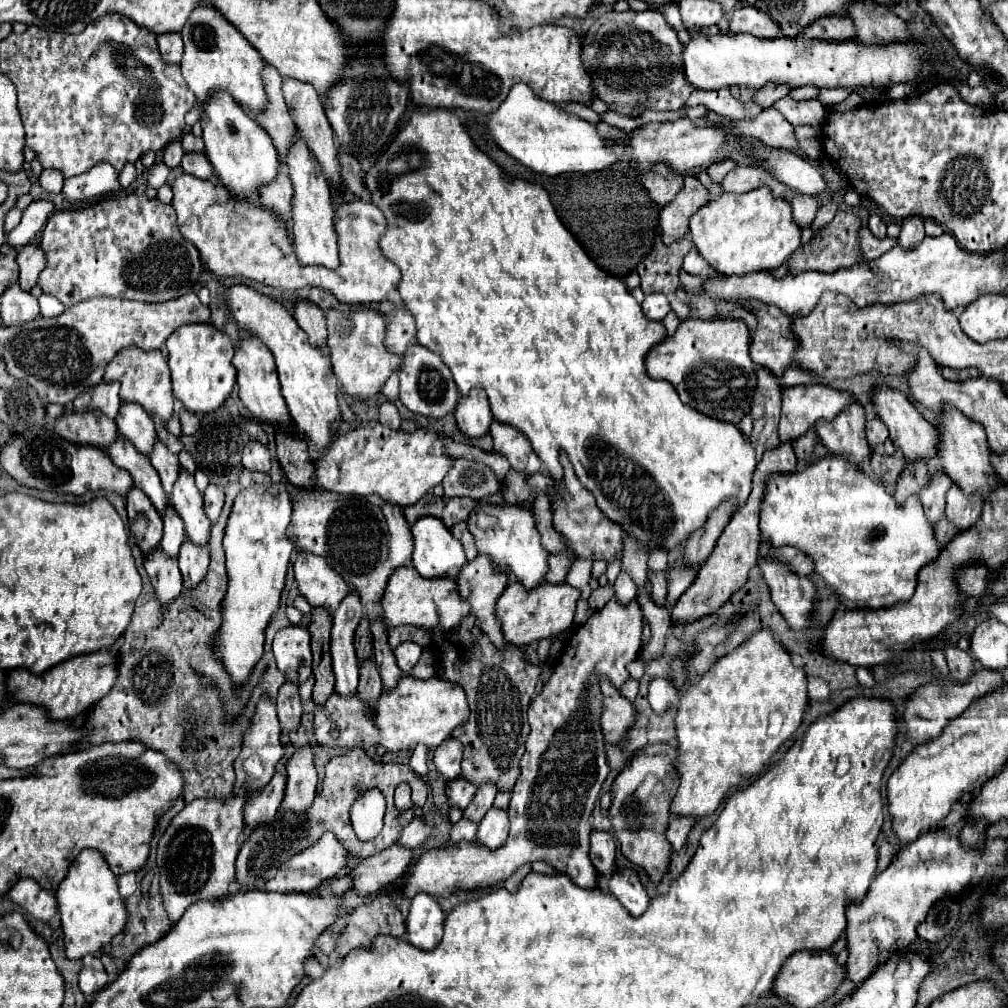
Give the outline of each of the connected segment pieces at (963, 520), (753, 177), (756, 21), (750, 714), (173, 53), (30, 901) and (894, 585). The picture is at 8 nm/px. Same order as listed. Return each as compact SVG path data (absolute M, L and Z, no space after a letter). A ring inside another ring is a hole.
M953 484L947 492L947 516L951 522L957 524L959 530L965 530L977 522L981 516L983 498L977 498L975 494L963 494L963 490Z
M737 166L733 168L721 182L723 190L725 192L735 192L735 194L741 194L741 192L751 192L759 186L767 186L773 196L789 196L789 188L785 184L781 184L779 180L775 180L769 172L761 170L759 166Z
M753 6L737 8L731 14L729 32L735 32L735 34L747 32L747 34L753 34L757 38L777 38L777 36L781 36L779 26L767 14L763 14L761 10L753 8Z
M761 630L727 656L721 656L701 676L701 682L691 684L681 696L677 696L675 707L675 730L679 740L675 768L681 784L669 810L675 816L703 818L711 816L721 800L735 788L749 786L749 782L767 766L777 748L797 730L807 708L807 676L801 668L793 666L791 656L775 642L773 634L769 630ZM773 714L781 716L779 724L771 724Z
M159 34L157 36L159 52L167 64L177 64L183 54L183 40L179 34Z
M21 878L11 890L9 898L19 904L29 916L49 922L57 912L57 900L55 894L49 894L49 890L41 890L37 882L31 878Z
M837 454L825 456L799 472L775 474L767 480L767 492L761 502L761 534L763 540L771 540L773 548L795 546L807 552L815 560L815 572L847 606L869 606L871 610L909 600L915 592L919 570L941 554L935 526L927 522L917 496L897 504L883 482L873 480L857 464Z

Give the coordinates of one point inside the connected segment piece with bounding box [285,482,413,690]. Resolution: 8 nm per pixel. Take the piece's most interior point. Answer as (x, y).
(363, 539)

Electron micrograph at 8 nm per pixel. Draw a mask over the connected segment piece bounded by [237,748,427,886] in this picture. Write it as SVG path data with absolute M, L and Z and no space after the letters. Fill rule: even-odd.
M361 748L351 750L347 756L331 758L325 764L325 780L323 780L321 792L315 794L315 802L313 802L313 806L309 806L309 814L305 814L305 818L301 818L299 814L281 814L281 810L279 810L275 814L275 820L269 822L269 826L255 828L253 834L247 838L247 842L243 842L241 852L237 856L237 880L239 880L239 884L241 886L259 886L259 884L271 880L283 862L287 862L293 854L299 854L301 850L307 850L309 846L313 846L325 832L335 834L337 840L349 850L349 856L355 860L365 860L365 858L385 850L387 846L397 842L401 830L413 820L413 810L399 814L395 804L393 804L393 790L401 782L407 782L411 786L413 804L417 808L421 808L427 800L427 786L421 778L415 776L415 772L409 766L373 762ZM373 786L377 786L387 798L385 826L377 838L373 838L369 842L361 842L353 832L353 826L349 820L349 810L351 810L353 802L357 800L359 788L367 790Z

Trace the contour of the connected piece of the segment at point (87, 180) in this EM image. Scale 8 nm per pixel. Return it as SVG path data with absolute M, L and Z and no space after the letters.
M101 162L97 166L93 166L93 170L87 170L85 174L73 176L69 180L65 180L63 186L63 194L69 200L101 200L111 192L119 192L119 172L113 170L111 164Z

